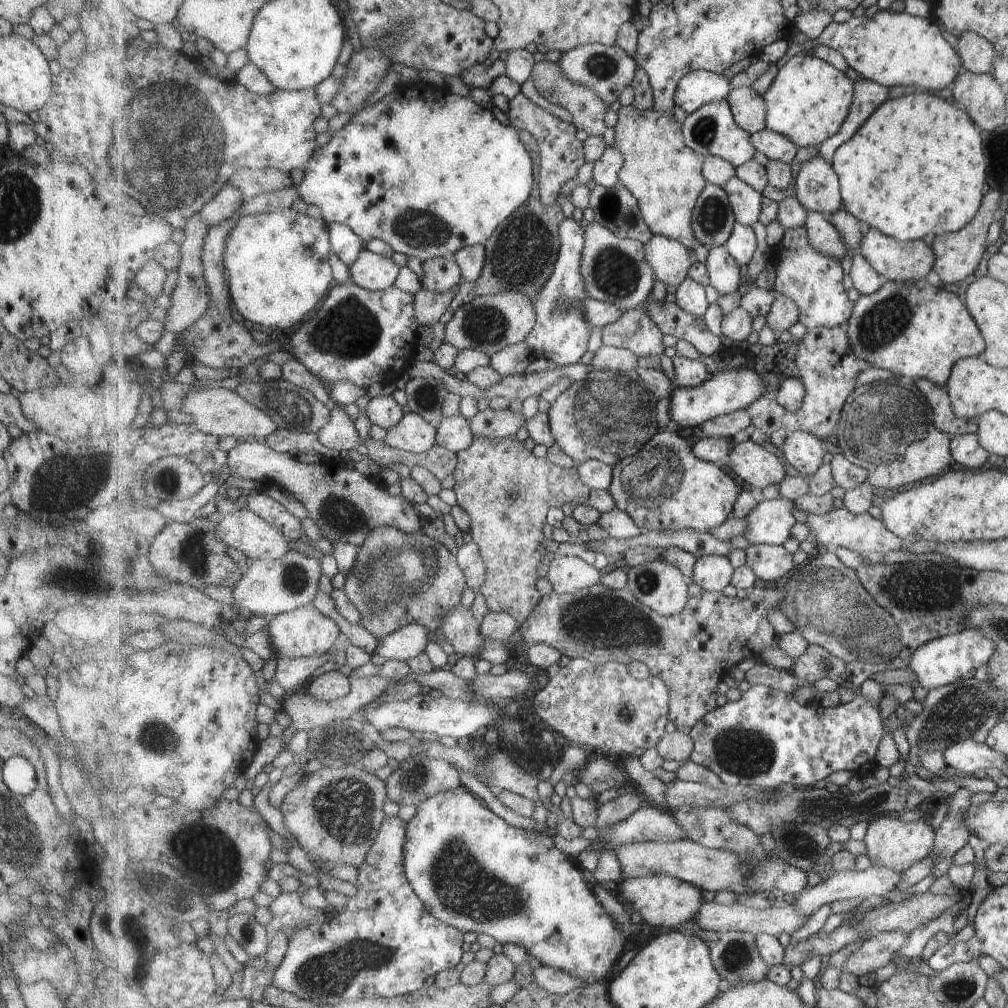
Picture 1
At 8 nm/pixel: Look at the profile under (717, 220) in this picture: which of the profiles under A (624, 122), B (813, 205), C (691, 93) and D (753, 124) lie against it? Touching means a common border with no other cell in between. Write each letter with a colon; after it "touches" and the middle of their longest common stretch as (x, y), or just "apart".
A: touches (693, 213)
B: apart
C: apart
D: apart

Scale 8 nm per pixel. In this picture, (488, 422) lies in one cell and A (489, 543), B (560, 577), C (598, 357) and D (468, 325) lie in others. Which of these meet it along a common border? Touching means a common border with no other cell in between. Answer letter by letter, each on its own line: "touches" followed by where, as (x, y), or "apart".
A: touches (493, 437)
B: apart
C: apart
D: apart

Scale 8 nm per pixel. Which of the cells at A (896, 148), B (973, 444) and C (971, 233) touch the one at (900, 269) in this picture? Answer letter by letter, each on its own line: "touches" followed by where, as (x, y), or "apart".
A: touches (895, 237)
B: apart
C: touches (934, 253)

